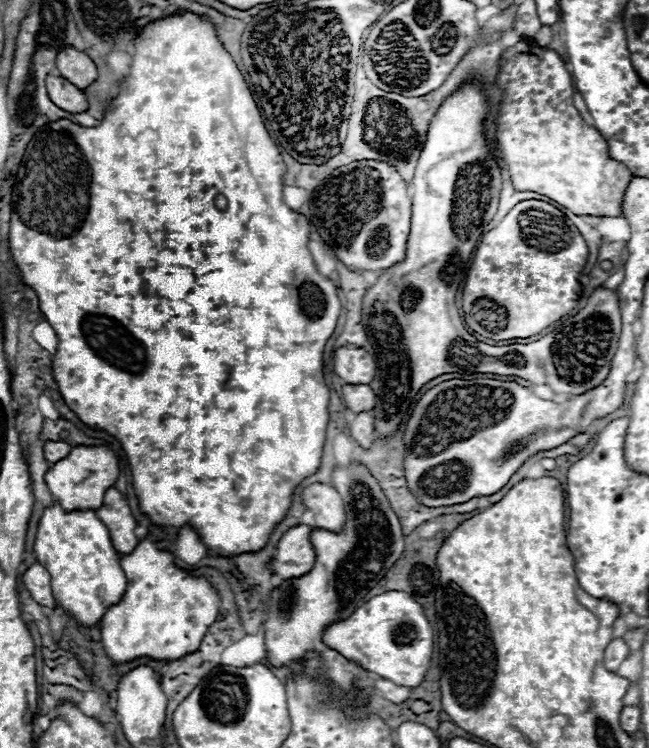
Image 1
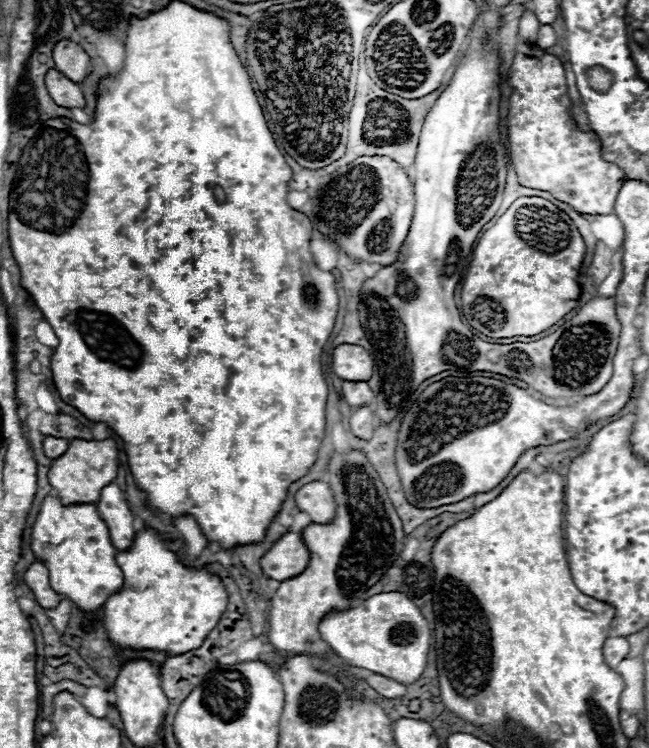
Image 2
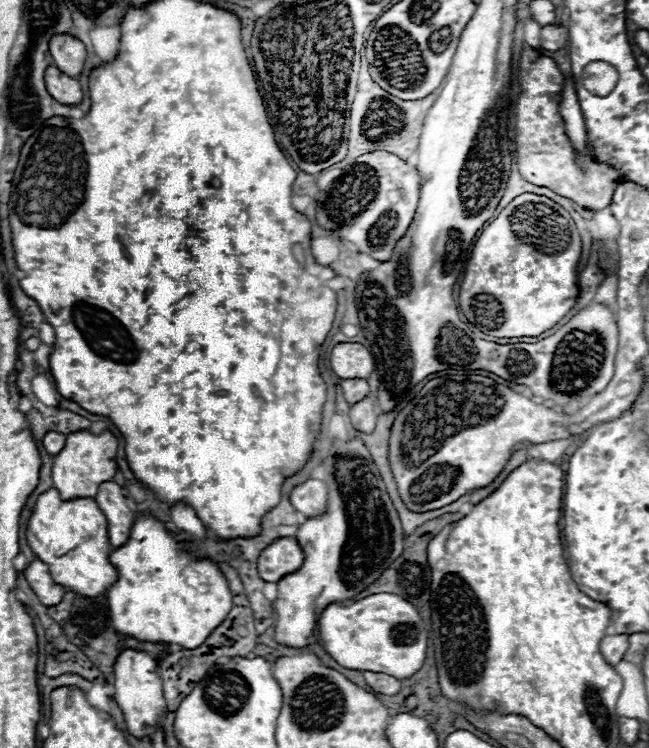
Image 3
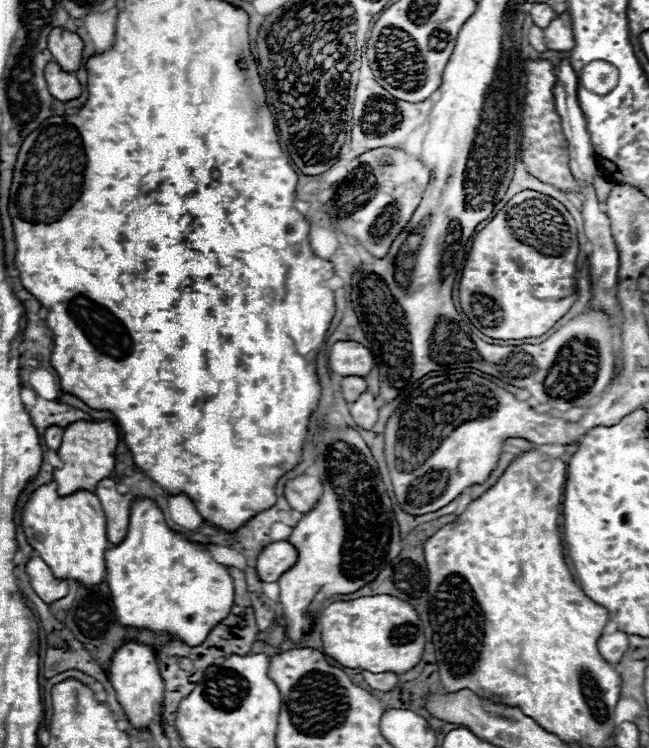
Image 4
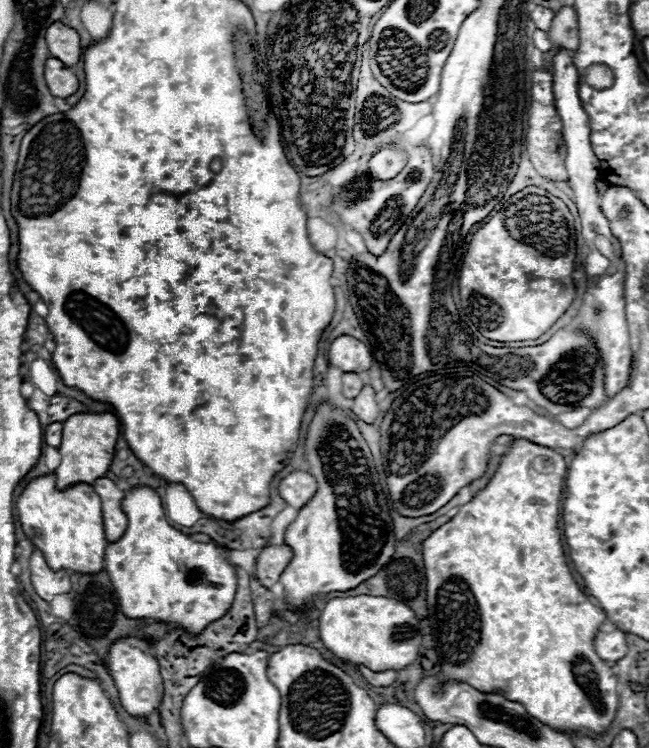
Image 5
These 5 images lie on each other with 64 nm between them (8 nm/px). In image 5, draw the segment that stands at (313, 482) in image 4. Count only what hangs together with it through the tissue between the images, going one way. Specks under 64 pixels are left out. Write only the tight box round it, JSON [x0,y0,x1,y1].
[278,472,318,510]

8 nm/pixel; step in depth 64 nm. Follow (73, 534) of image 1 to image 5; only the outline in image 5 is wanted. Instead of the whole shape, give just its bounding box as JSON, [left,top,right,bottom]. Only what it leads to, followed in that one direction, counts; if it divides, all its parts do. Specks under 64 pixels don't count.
[16,474,104,574]

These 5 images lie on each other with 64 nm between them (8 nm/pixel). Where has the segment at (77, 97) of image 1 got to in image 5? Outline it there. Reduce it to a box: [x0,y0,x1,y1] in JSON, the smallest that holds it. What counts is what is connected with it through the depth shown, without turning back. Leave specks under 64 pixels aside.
[44,58,78,98]

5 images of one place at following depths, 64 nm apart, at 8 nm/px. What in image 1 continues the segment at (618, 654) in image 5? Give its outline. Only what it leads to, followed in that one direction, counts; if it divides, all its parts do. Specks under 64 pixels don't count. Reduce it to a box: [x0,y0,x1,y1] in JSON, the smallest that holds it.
[604,638,628,672]

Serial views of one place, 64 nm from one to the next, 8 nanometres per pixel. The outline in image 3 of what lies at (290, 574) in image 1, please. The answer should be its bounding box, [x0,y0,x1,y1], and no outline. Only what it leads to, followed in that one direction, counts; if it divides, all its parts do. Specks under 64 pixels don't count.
[258,536,304,582]

